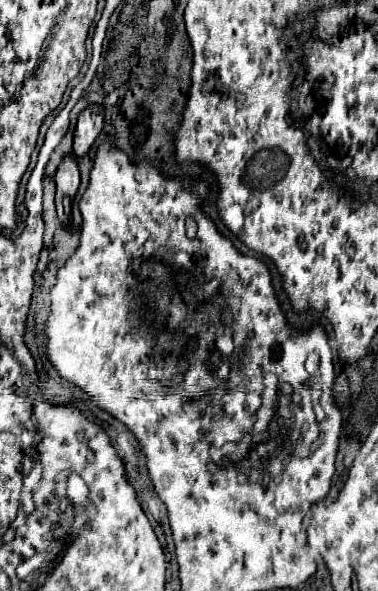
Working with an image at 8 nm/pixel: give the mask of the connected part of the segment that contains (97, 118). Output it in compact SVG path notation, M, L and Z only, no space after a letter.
M88 104L76 122L76 130L74 130L74 154L76 156L84 156L90 146L94 144L94 140L98 138L98 134L102 132L104 126L104 112L100 104Z

